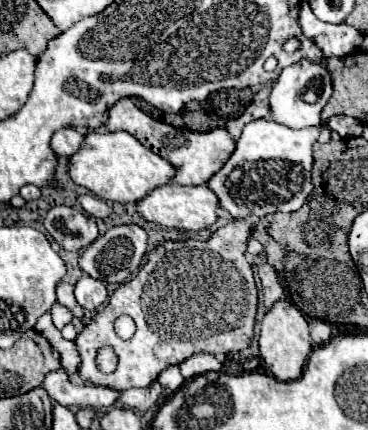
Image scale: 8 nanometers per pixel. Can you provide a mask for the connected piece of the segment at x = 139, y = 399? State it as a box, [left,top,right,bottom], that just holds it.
[120,382,162,412]

